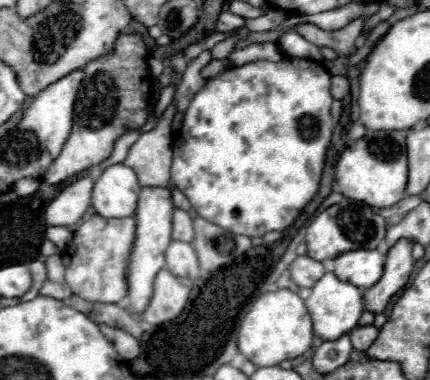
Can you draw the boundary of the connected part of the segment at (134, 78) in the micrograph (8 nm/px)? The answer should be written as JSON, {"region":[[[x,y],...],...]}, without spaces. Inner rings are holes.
{"region":[[[120,34],[114,50],[84,66],[84,80],[74,104],[74,126],[60,152],[44,174],[48,184],[60,184],[96,164],[102,164],[114,150],[114,142],[128,130],[138,130],[146,122],[150,94],[148,48],[136,34]]]}

